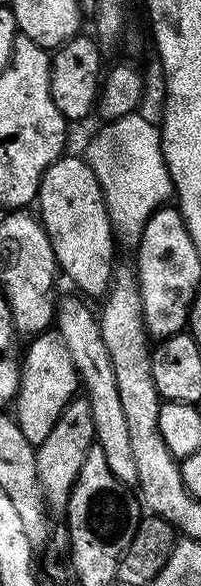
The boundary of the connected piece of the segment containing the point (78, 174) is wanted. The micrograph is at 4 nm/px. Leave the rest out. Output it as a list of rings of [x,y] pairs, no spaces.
[[[60,156],[42,175],[38,207],[40,222],[50,238],[55,262],[62,274],[64,271],[84,296],[102,298],[114,278],[115,235],[103,191],[90,164],[80,156]]]

